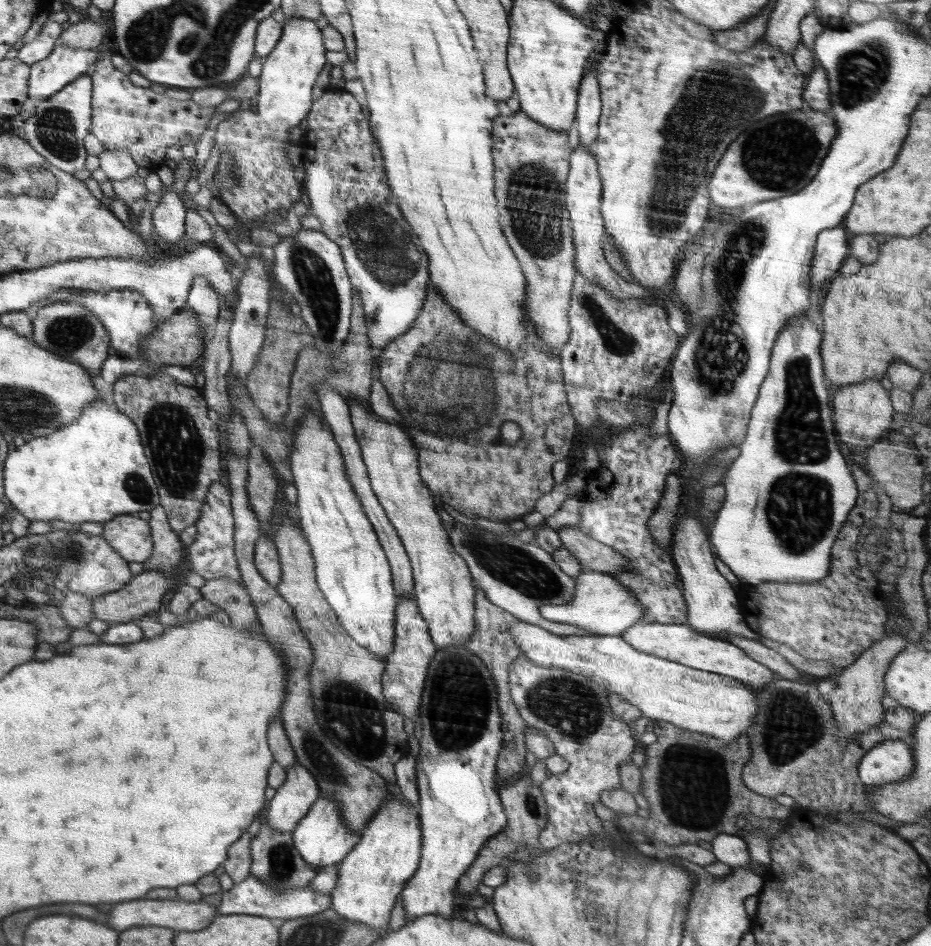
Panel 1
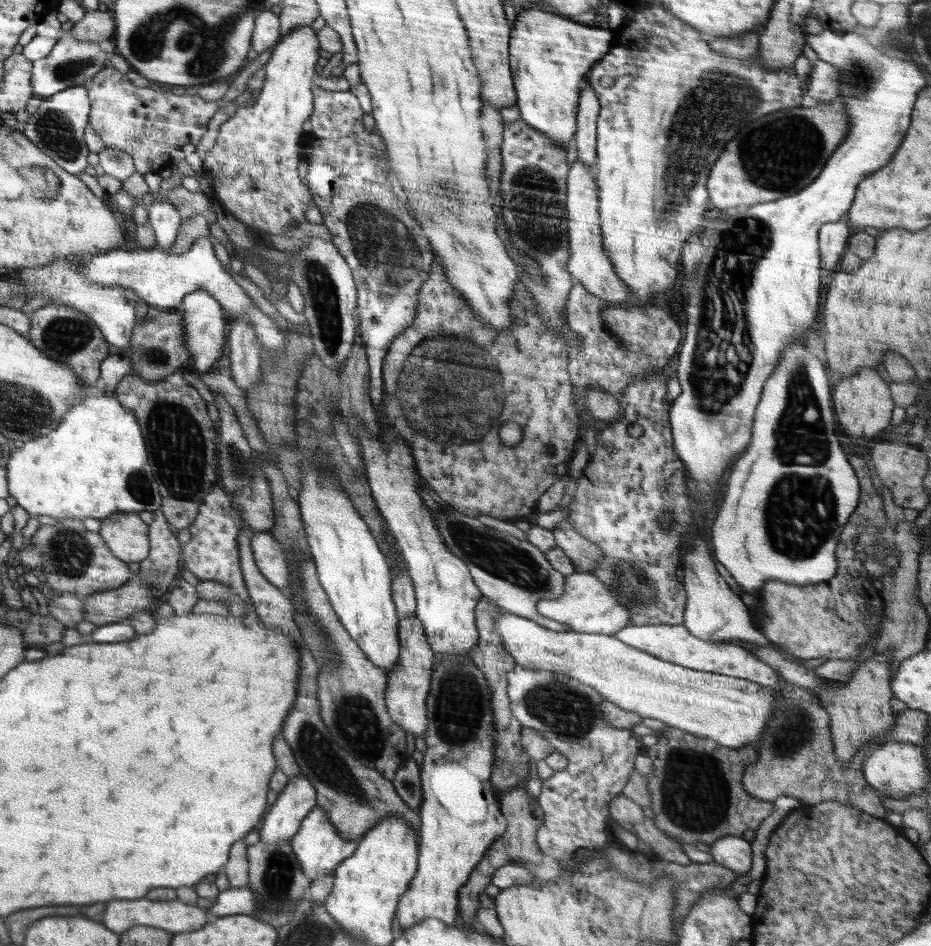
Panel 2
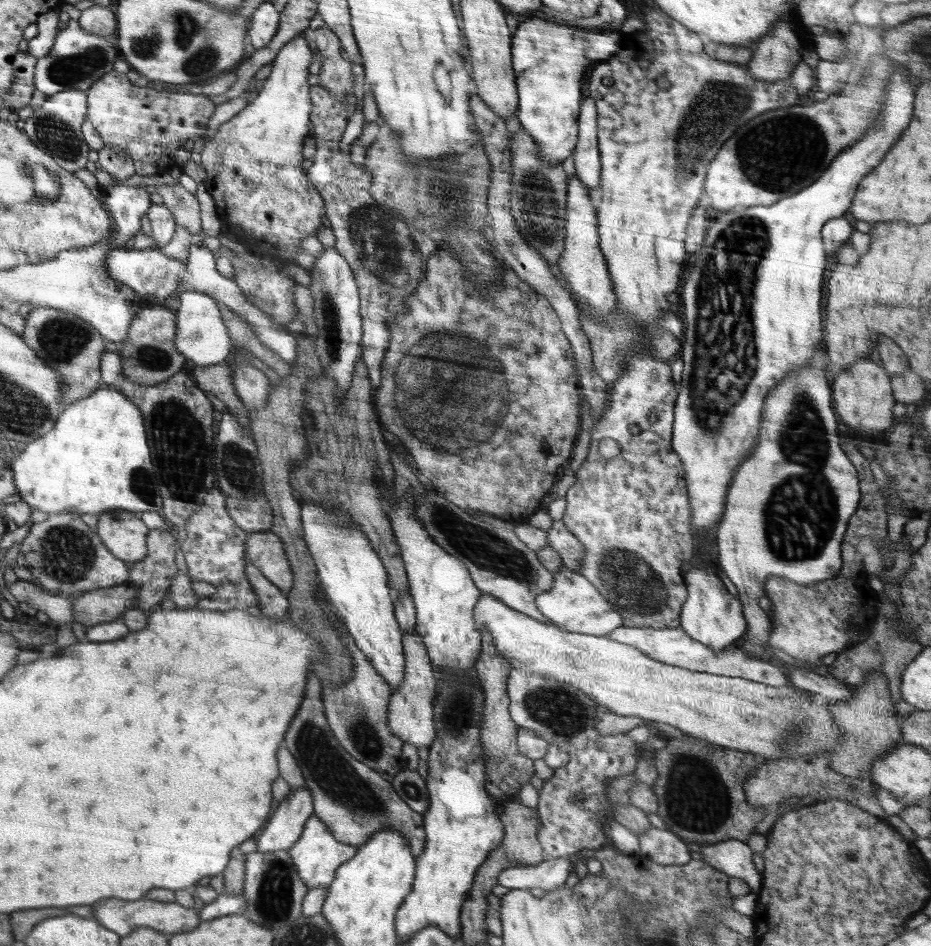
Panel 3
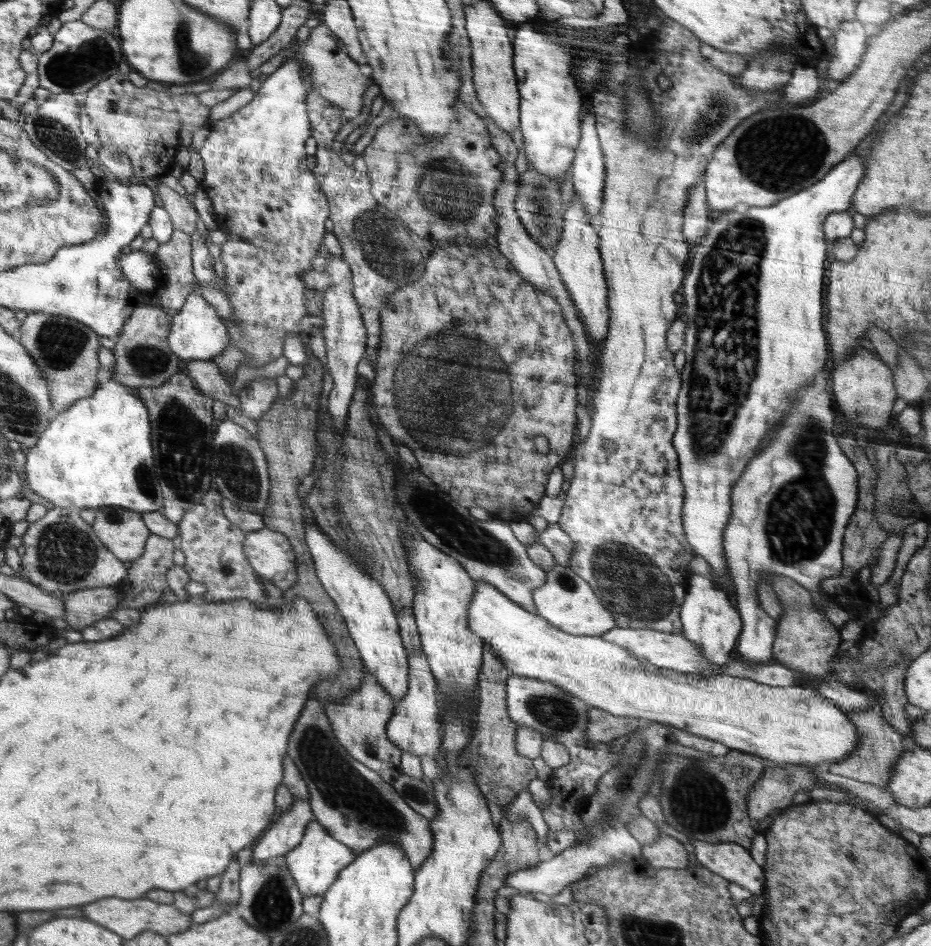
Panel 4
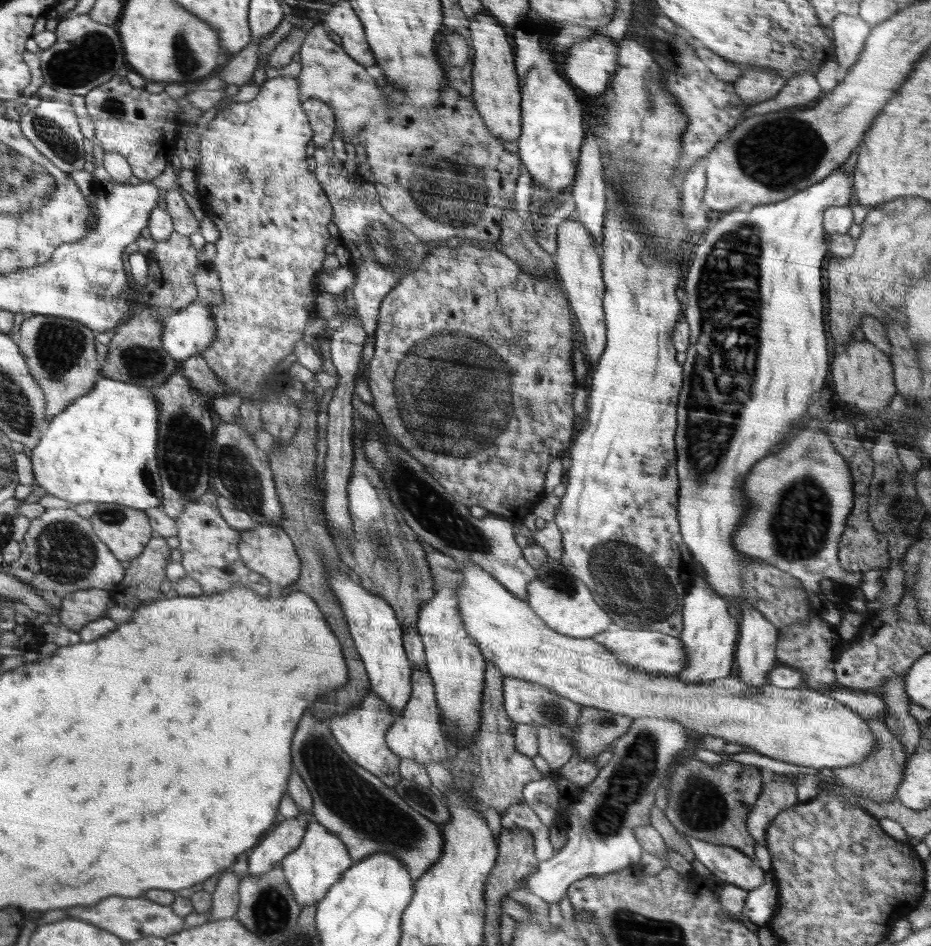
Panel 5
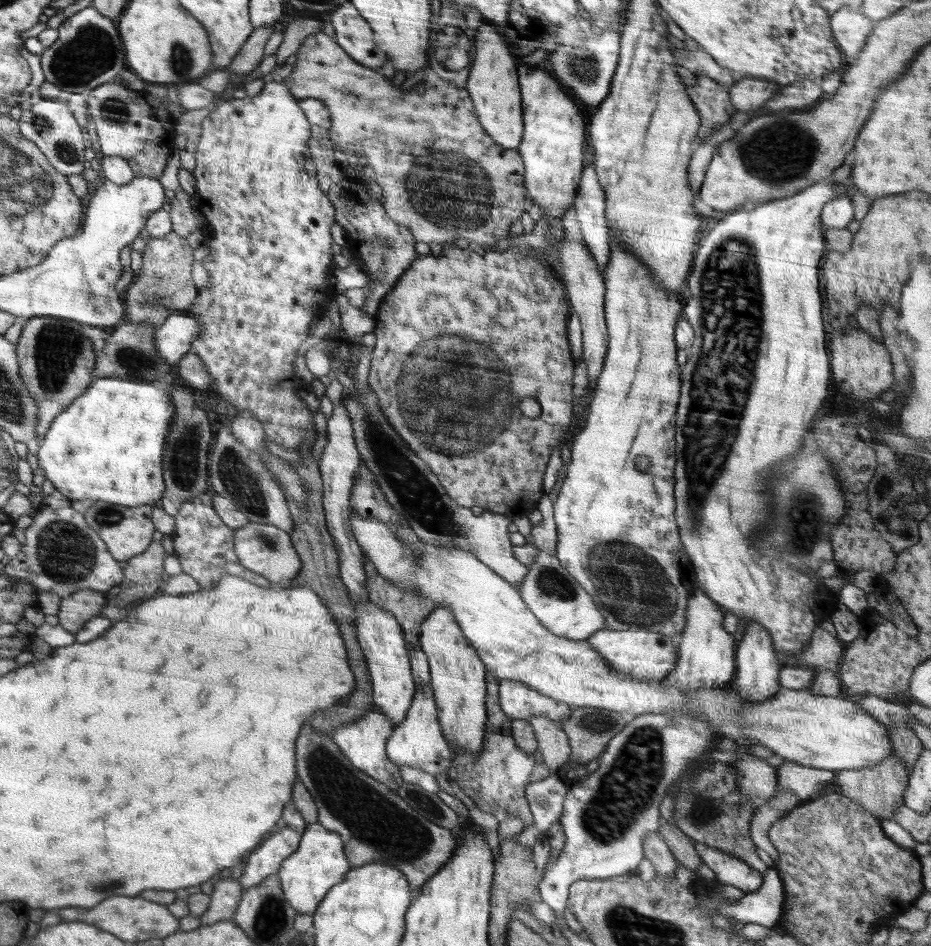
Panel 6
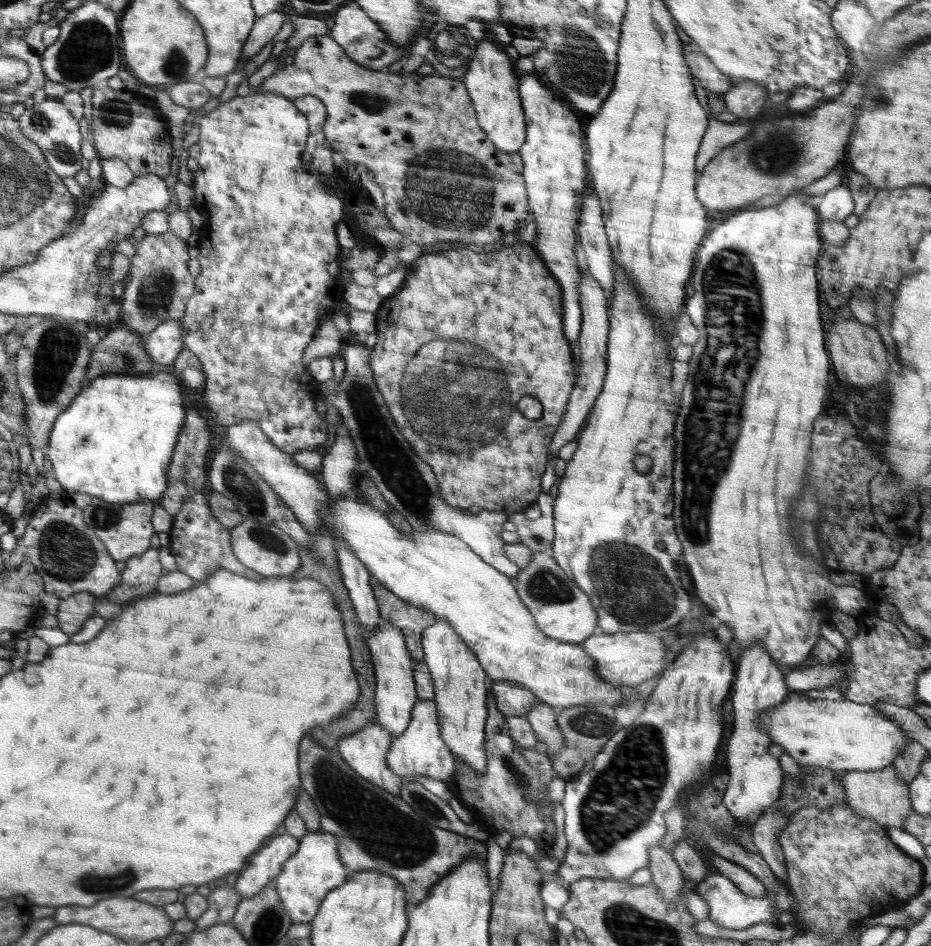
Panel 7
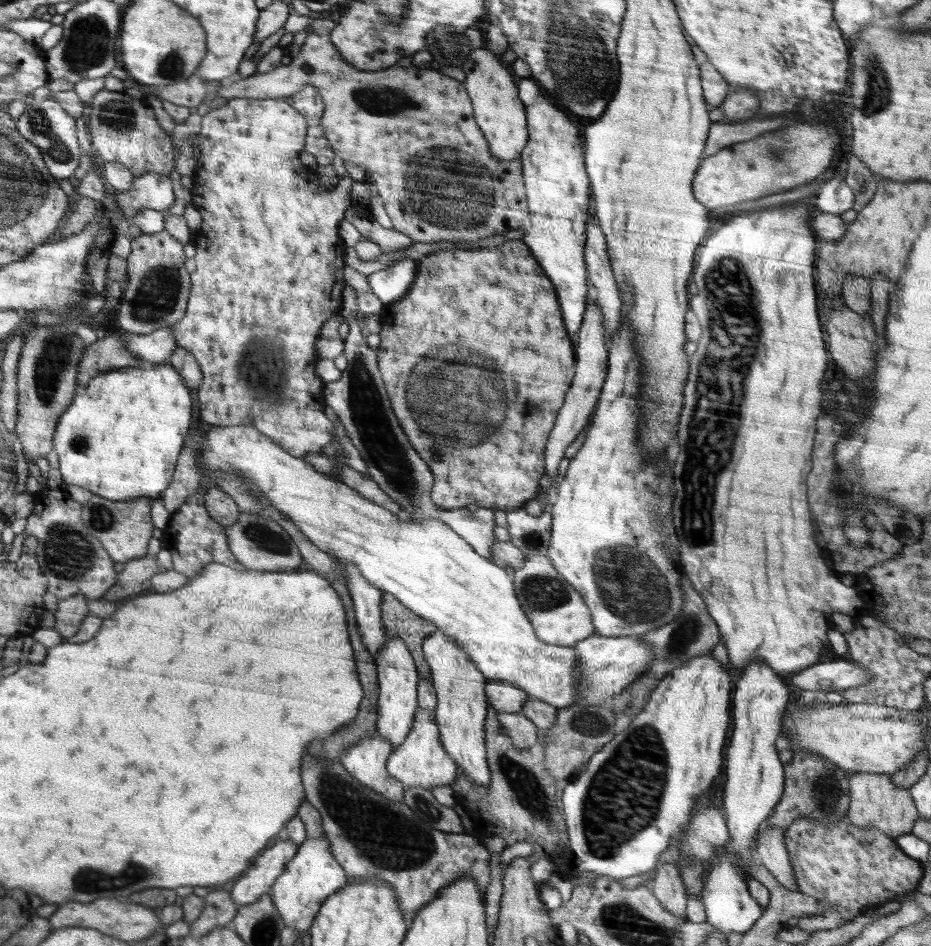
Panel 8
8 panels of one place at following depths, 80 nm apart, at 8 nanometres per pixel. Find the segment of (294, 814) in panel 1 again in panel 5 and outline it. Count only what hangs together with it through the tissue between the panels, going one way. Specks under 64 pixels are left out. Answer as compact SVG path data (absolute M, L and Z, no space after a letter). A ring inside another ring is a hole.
M300 812L293 819L285 819L275 826L265 840L248 853L248 874L260 876L275 867L274 864L282 862L304 840L305 830L311 821L313 816Z

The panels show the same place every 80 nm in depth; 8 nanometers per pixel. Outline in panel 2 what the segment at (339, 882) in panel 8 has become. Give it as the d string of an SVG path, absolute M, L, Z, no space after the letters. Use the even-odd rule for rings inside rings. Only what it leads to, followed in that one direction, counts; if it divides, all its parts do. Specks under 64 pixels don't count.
M316 805L309 816L301 822L296 836L289 842L293 848L293 853L301 862L300 866L306 876L311 880L318 880L324 876L334 875L335 868L345 859L354 854L359 841L354 839L344 840L337 831L337 828L330 822L328 815L322 807Z

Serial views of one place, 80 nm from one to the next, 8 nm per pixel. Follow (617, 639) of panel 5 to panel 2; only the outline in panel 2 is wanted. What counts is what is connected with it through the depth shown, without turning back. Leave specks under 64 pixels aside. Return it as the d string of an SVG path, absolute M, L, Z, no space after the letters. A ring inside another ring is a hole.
M629 624L614 634L620 642L634 649L650 653L651 656L672 662L686 669L694 669L707 673L718 673L728 677L743 678L757 682L762 686L774 686L782 682L779 673L766 663L758 660L750 652L740 646L726 644L710 644L690 634L684 625L632 625Z

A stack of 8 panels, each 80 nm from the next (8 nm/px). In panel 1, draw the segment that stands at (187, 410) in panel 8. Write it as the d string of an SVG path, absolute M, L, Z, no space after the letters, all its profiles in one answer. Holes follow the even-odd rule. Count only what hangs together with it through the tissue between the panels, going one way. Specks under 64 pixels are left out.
M102 398L94 401L90 406L86 406L81 416L74 422L66 425L66 428L62 428L62 430L58 430L58 432L54 432L48 437L26 441L20 448L12 448L9 458L6 459L4 464L4 491L6 498L11 502L14 512L19 512L30 521L63 520L64 522L73 524L76 522L78 524L82 522L105 523L116 517L118 512L143 512L144 514L148 514L149 511L156 509L161 504L160 492L157 490L151 468L146 460L137 426L128 415L122 413L122 411L118 411L112 402L108 403Z

